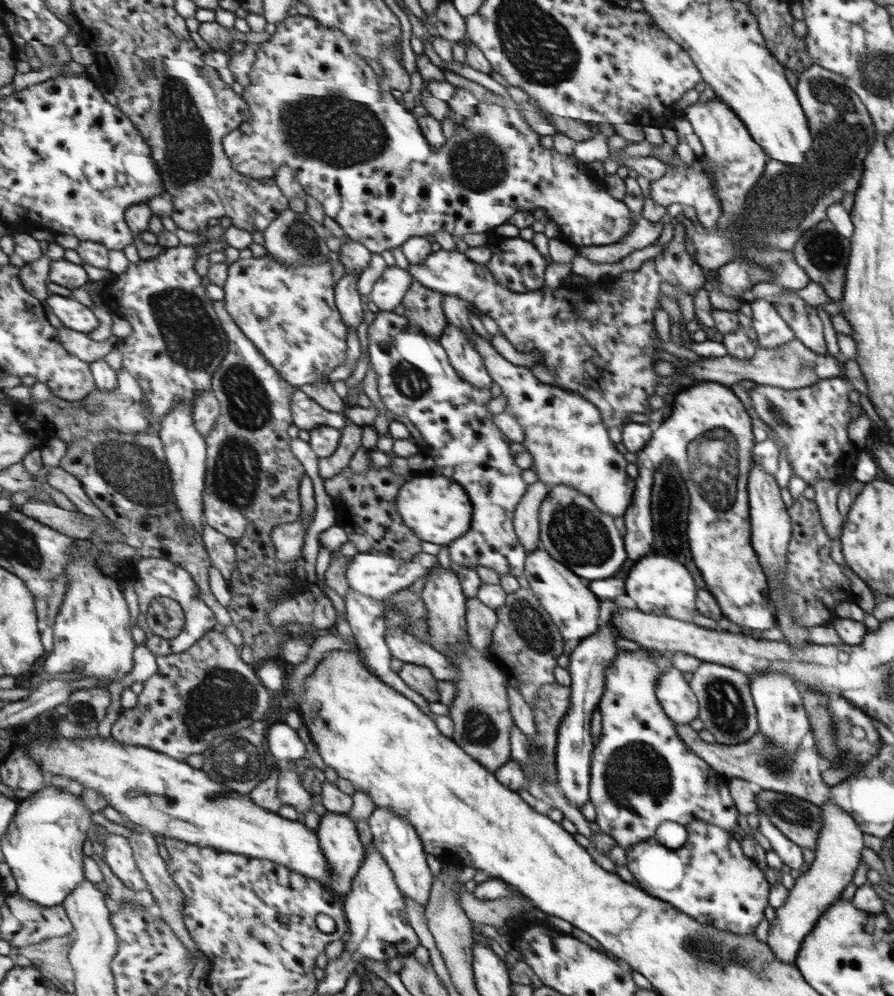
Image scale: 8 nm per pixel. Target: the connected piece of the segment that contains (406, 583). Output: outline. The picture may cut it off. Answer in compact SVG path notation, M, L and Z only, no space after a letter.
M369 552L367 554L357 553L347 570L347 580L350 588L358 590L361 594L365 594L375 600L385 601L393 594L403 589L409 588L421 576L425 576L429 570L433 569L435 565L439 565L437 556L422 552L413 557L413 561L405 561L405 559L394 556L393 553Z

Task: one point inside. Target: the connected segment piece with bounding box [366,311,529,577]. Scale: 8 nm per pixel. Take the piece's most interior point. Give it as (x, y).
(415, 380)

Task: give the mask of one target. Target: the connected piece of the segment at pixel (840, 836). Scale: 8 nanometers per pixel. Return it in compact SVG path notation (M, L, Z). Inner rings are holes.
M826 800L819 808L822 812L822 825L816 840L814 859L788 890L785 903L775 909L775 918L771 920L767 932L765 944L785 964L794 963L803 938L811 931L823 911L840 899L840 893L852 880L862 856L863 834L859 834L857 821L833 800Z

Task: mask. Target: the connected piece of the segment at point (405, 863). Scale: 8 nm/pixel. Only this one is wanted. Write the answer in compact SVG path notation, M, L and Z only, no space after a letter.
M378 807L370 816L369 821L374 834L374 844L390 865L402 893L423 907L429 905L434 886L433 874L427 864L426 845L423 844L422 837L415 830L414 824L411 824L406 816L401 816L393 809Z

